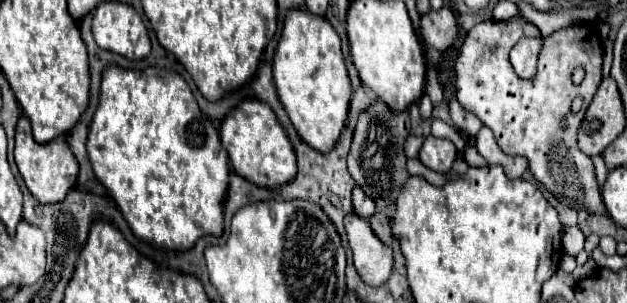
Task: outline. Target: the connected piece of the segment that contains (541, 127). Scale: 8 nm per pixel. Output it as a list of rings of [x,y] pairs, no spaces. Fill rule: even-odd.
[[[521,19],[481,21],[477,23],[455,61],[455,95],[457,101],[473,111],[495,135],[499,147],[507,155],[525,155],[529,169],[563,205],[589,207],[595,215],[603,215],[601,189],[595,181],[591,157],[583,155],[577,145],[577,129],[601,83],[601,37],[595,25],[577,23],[573,27],[551,33],[543,39],[537,73],[531,79],[521,79],[509,63],[509,51],[521,37],[541,37],[539,29]],[[575,67],[585,69],[581,85],[571,83]],[[575,95],[583,97],[581,111],[571,109]]]

